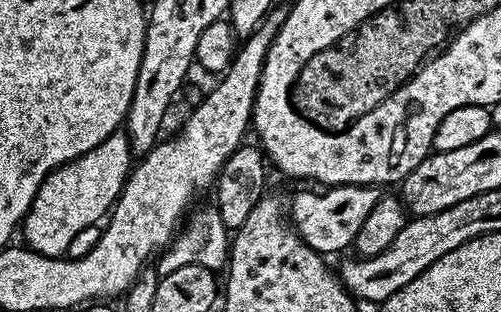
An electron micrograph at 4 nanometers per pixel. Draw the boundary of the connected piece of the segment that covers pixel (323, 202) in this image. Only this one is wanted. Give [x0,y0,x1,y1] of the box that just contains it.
[290,183,382,257]

